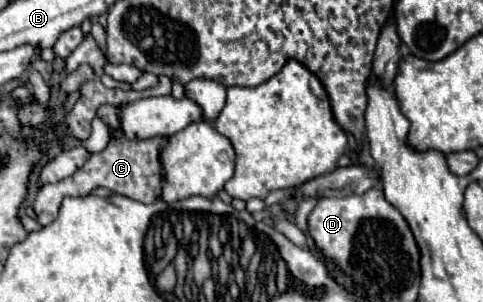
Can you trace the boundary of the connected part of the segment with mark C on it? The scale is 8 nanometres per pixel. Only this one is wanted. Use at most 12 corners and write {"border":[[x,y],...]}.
{"border":[[116,135],[80,171],[38,191],[36,221],[50,225],[64,197],[96,187],[154,203],[166,137]]}

